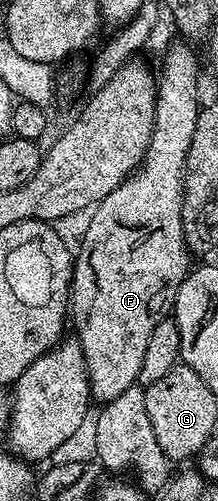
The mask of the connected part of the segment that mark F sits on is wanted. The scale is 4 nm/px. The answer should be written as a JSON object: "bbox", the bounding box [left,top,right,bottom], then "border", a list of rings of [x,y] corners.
{"bbox":[70,40,201,405],"border":[[[176,40],[177,43],[173,44],[167,51],[165,59],[163,61],[163,67],[157,77],[158,88],[157,88],[157,99],[156,99],[156,121],[153,123],[153,131],[151,141],[148,143],[148,149],[145,150],[145,155],[141,161],[140,166],[129,175],[123,182],[120,183],[115,189],[111,191],[97,204],[90,212],[90,217],[83,237],[81,239],[81,245],[77,252],[74,260],[73,280],[70,283],[70,316],[71,323],[75,325],[76,338],[81,348],[84,351],[85,367],[88,369],[88,381],[90,396],[94,402],[104,405],[110,403],[115,397],[119,397],[123,391],[129,387],[134,386],[137,383],[137,377],[139,368],[143,365],[144,350],[147,349],[148,338],[151,337],[151,332],[155,325],[161,318],[166,316],[167,312],[172,310],[172,306],[176,300],[178,285],[188,275],[191,264],[191,253],[187,247],[185,241],[184,227],[182,223],[182,205],[184,203],[185,193],[185,169],[186,169],[186,155],[189,152],[191,139],[195,133],[195,126],[198,120],[198,113],[201,108],[201,101],[199,101],[199,91],[197,89],[199,85],[199,63],[192,47],[188,42],[184,40]]]}

